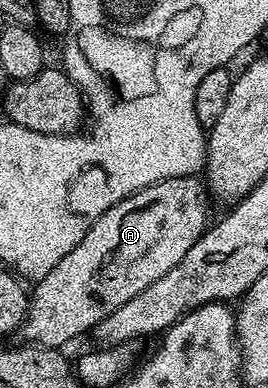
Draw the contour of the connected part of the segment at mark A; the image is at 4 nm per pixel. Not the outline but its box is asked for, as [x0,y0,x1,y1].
[19,176,211,349]

